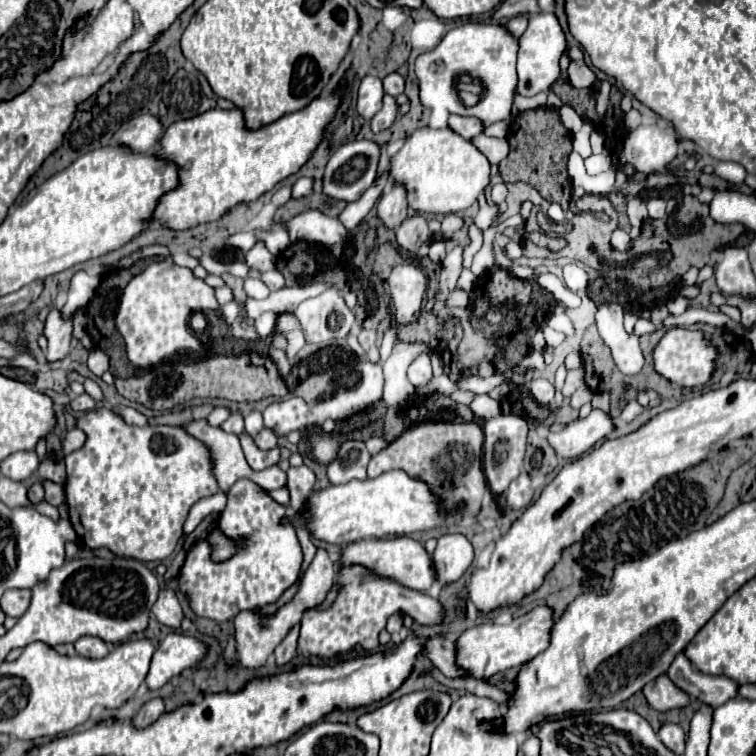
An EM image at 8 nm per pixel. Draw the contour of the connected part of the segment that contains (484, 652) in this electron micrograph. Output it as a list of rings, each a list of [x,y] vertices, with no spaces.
[[[548,605],[534,607],[532,611],[516,617],[508,625],[496,625],[486,623],[478,627],[466,629],[458,639],[458,665],[464,667],[472,677],[492,677],[496,673],[502,673],[510,667],[520,667],[528,661],[532,661],[538,653],[546,651],[550,645],[550,633],[554,627],[554,611]]]

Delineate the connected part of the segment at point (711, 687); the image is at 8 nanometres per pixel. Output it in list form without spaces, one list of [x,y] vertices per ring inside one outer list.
[[[680,653],[672,661],[672,665],[668,669],[668,677],[682,691],[686,691],[688,695],[692,695],[712,707],[720,707],[726,701],[734,699],[738,695],[738,687],[740,687],[736,681],[732,681],[728,677],[714,677],[714,675],[700,673],[698,669],[692,667],[690,659],[684,653]]]

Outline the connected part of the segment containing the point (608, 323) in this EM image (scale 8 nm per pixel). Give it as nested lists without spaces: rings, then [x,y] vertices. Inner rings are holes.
[[[600,303],[596,307],[596,325],[600,337],[612,351],[616,367],[624,375],[640,373],[644,365],[644,355],[638,345],[638,337],[624,329],[624,309],[618,303]]]

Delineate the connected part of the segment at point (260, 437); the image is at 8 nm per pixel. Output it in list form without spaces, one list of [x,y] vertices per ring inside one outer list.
[[[262,429],[256,437],[254,437],[254,441],[256,441],[256,445],[260,447],[260,449],[272,449],[272,447],[276,447],[278,445],[278,435],[272,431],[272,429]]]

